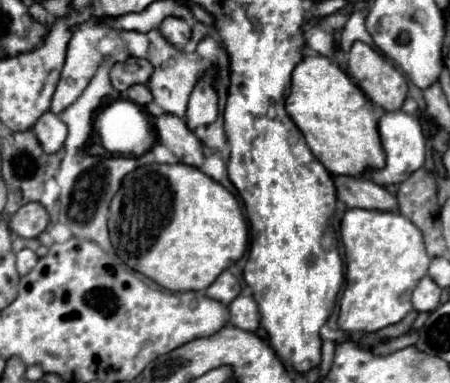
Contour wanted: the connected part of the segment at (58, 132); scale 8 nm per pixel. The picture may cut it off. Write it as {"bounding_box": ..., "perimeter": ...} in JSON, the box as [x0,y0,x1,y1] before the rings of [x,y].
{"bounding_box":[33,112,67,154],"perimeter":[[[45,112],[33,126],[33,132],[45,154],[57,152],[67,138],[67,126],[53,112]]]}

